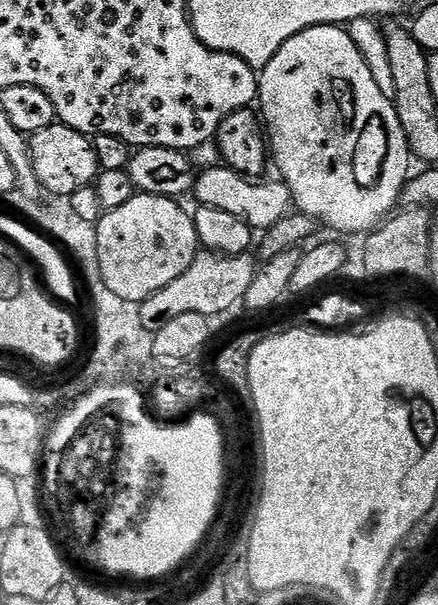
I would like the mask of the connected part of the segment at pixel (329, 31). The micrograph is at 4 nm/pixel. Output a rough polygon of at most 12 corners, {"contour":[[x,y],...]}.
{"contour":[[340,25],[258,75],[303,214],[371,232],[410,178],[396,104]]}

